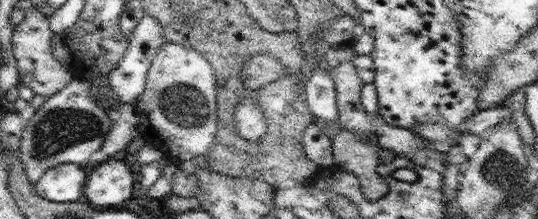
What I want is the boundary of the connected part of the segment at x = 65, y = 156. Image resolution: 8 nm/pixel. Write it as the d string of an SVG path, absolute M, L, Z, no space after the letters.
M73 77L64 89L47 97L23 128L20 139L19 159L31 184L35 185L49 168L65 162L85 167L89 158L106 140L111 122L100 99L93 97L91 82L88 80Z

